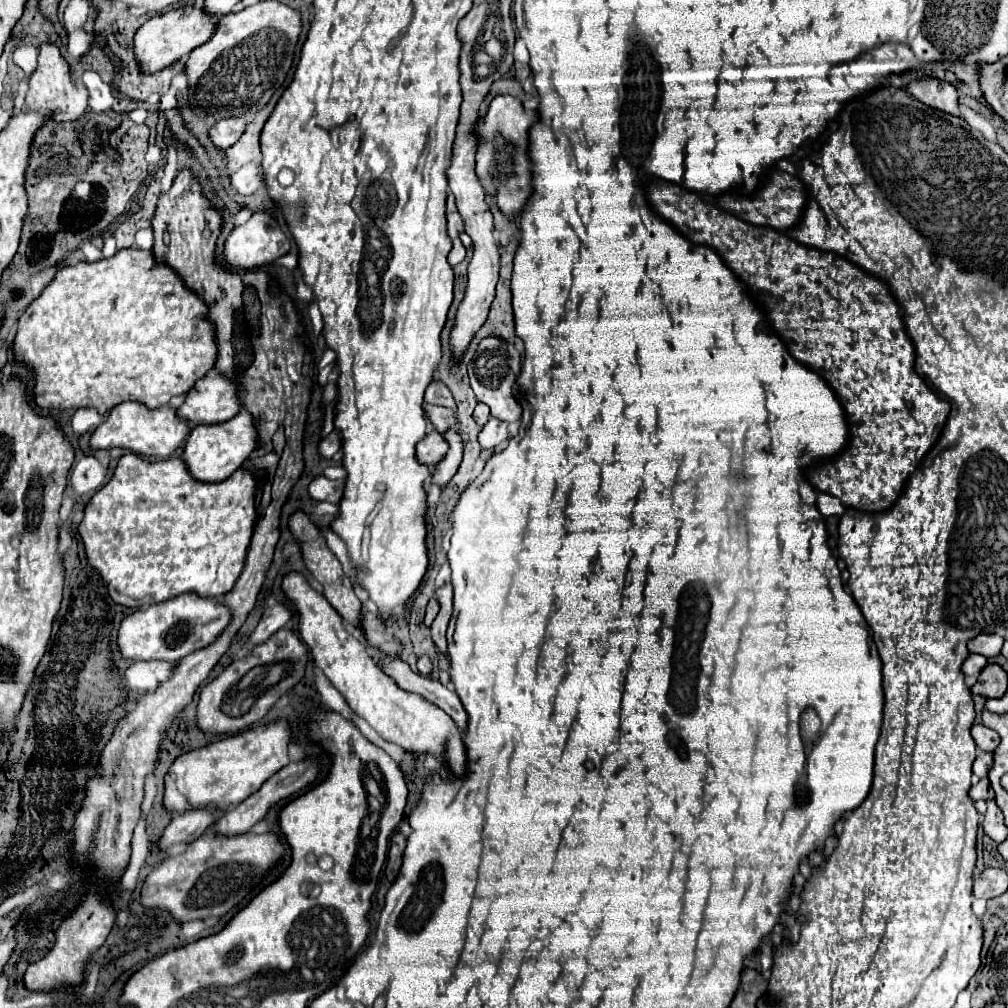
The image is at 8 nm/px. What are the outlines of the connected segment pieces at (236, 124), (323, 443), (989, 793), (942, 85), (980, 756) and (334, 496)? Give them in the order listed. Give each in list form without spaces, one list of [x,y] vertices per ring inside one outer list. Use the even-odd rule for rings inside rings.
[[[239,117],[221,119],[209,129],[209,139],[219,151],[225,151],[227,147],[231,147],[241,137],[243,129],[245,129],[245,123]]]
[[[337,431],[329,433],[325,439],[319,441],[319,453],[325,457],[325,459],[331,459],[337,451],[339,451],[339,445],[341,445],[341,439],[337,435]]]
[[[979,779],[973,787],[971,787],[971,791],[969,791],[969,795],[971,795],[971,799],[973,801],[979,801],[979,799],[993,799],[995,797],[995,793],[993,793],[993,789],[991,789],[991,785],[989,785],[989,779]]]
[[[933,77],[917,79],[917,81],[911,81],[911,83],[907,85],[907,93],[911,93],[915,99],[923,101],[923,103],[929,105],[929,107],[941,109],[941,111],[945,111],[945,113],[959,115],[959,109],[957,109],[959,93],[957,93],[957,89],[955,89],[951,83],[947,83],[947,81],[933,79]]]
[[[979,751],[977,753],[977,759],[973,763],[973,773],[977,777],[987,777],[989,769],[993,767],[993,753],[985,753],[985,751]]]
[[[323,475],[315,477],[311,483],[309,483],[309,495],[311,499],[317,499],[317,501],[329,501],[329,503],[339,503],[341,497],[343,497],[343,487],[345,487],[345,481],[343,479],[337,479],[337,481],[331,481]]]

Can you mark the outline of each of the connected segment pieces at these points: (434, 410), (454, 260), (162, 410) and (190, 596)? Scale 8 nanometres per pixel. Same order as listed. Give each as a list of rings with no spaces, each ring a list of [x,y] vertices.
[[[425,403],[425,411],[427,411],[427,417],[433,421],[433,425],[439,433],[445,433],[445,429],[449,429],[451,425],[457,423],[457,413],[453,409],[445,409],[445,407]]]
[[[455,239],[455,241],[453,241],[453,247],[451,247],[451,251],[449,251],[449,263],[451,263],[451,265],[457,265],[459,261],[465,259],[465,253],[467,253],[467,249],[463,247],[463,243],[461,243],[459,239]]]
[[[121,403],[117,407],[113,407],[107,415],[105,421],[91,433],[89,439],[89,447],[91,449],[127,449],[135,455],[147,457],[147,459],[167,459],[177,447],[179,443],[185,441],[189,433],[189,423],[179,419],[175,415],[173,407],[159,407],[159,409],[147,409],[141,403]]]
[[[183,593],[175,599],[155,603],[147,609],[139,609],[121,621],[117,633],[117,647],[127,661],[179,661],[181,657],[203,649],[231,621],[231,613],[221,601],[203,599],[195,593]]]

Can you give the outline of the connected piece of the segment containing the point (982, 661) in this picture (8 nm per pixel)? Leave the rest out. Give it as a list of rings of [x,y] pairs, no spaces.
[[[969,655],[967,657],[967,661],[963,663],[963,673],[965,673],[965,683],[970,688],[977,682],[977,677],[979,677],[979,673],[985,669],[985,665],[987,665],[987,657],[981,657],[981,655]]]

